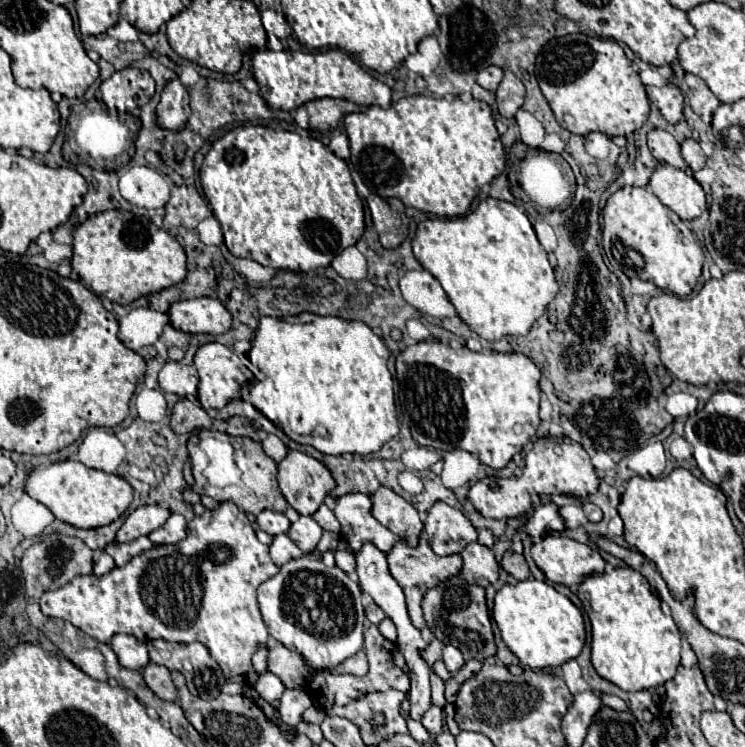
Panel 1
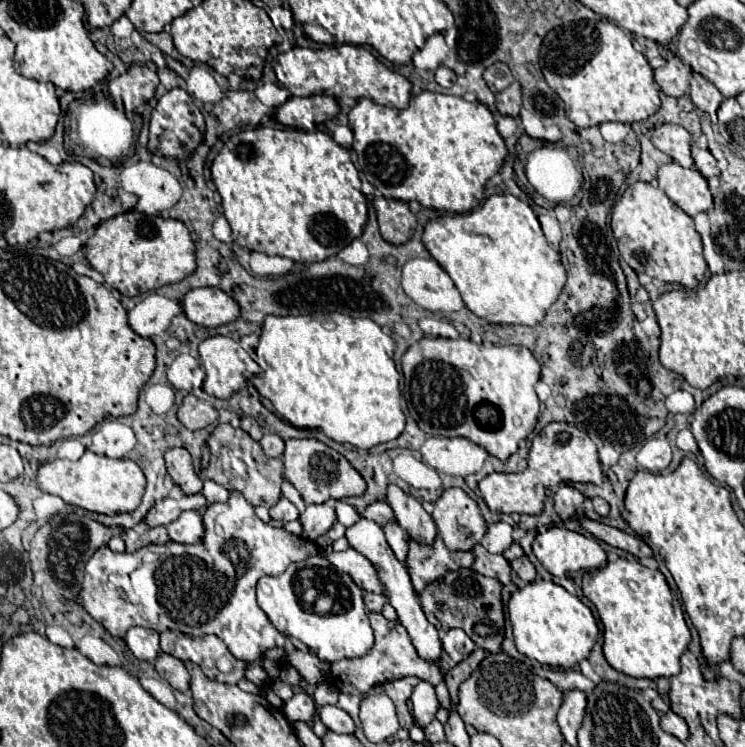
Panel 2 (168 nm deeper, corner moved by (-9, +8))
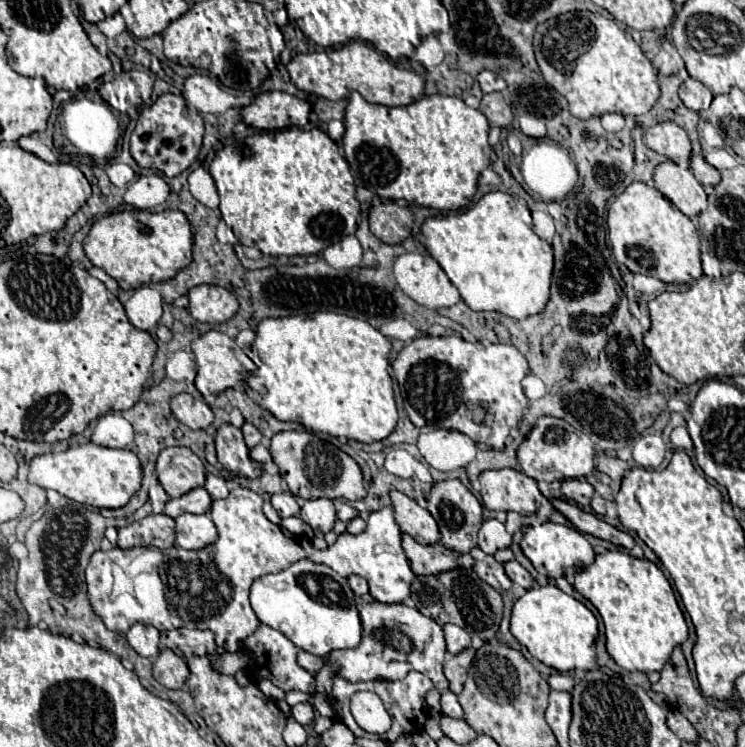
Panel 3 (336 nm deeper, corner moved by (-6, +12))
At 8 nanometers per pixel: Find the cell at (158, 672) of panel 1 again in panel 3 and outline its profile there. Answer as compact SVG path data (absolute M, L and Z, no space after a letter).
M162 648L158 658L154 660L154 678L166 688L182 688L188 676L190 670L186 662L180 656L176 656L172 650Z

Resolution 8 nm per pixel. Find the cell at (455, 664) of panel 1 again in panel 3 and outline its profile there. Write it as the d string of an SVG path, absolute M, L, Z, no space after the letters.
M456 624L444 626L444 638L446 638L446 648L452 656L462 652L464 648L470 648L470 634Z

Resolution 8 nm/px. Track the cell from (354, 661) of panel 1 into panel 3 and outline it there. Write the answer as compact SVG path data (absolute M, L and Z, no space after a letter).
M300 650L300 652L298 652L298 664L300 664L304 670L308 670L310 674L318 674L318 672L322 670L322 666L324 666L324 660L322 660L320 656L314 656L314 654L310 654L310 652Z

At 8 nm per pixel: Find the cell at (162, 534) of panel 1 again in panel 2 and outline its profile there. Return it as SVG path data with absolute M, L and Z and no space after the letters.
M195 510L183 512L175 522L171 522L167 526L167 532L169 532L169 538L173 542L179 542L179 544L197 544L203 538L203 534L205 534L201 514L195 512Z

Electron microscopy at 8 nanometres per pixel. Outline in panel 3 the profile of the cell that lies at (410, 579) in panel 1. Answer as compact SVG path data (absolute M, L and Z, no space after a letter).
M402 534L402 548L408 556L410 568L416 576L436 576L446 570L470 568L474 564L470 554L458 554L454 550L444 548L440 542L436 544L418 544L412 536Z

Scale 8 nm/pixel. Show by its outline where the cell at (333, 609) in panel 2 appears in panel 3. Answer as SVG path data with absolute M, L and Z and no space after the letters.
M302 558L294 564L290 564L290 568L282 570L282 572L260 576L258 580L254 580L254 584L250 588L250 604L262 624L282 632L298 648L302 648L310 654L316 654L320 658L324 658L330 650L356 648L362 640L362 620L358 616L354 592L346 584L346 578L342 578L338 572L334 572L326 564L314 564L312 560Z

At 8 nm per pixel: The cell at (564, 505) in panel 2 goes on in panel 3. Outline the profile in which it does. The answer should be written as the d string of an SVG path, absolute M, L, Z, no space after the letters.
M564 480L562 486L560 486L560 490L562 490L562 494L568 500L576 502L580 508L588 506L590 504L590 498L594 494L594 488L586 480Z

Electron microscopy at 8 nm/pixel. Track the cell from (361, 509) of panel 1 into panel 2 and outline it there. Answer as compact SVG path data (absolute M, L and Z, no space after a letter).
M387 502L371 504L369 508L365 508L363 516L365 516L365 518L369 518L369 520L373 520L373 522L377 522L379 526L381 526L381 524L385 524L385 520L395 520L395 518L393 518L393 510L389 508L389 504L387 504Z

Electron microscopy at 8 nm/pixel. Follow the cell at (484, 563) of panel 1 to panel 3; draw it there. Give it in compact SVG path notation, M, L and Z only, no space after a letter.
M478 546L472 548L470 554L472 554L472 558L474 558L474 572L476 572L484 582L488 582L490 586L494 586L498 592L510 590L512 580L506 576L502 562L498 562L494 556L482 552Z

